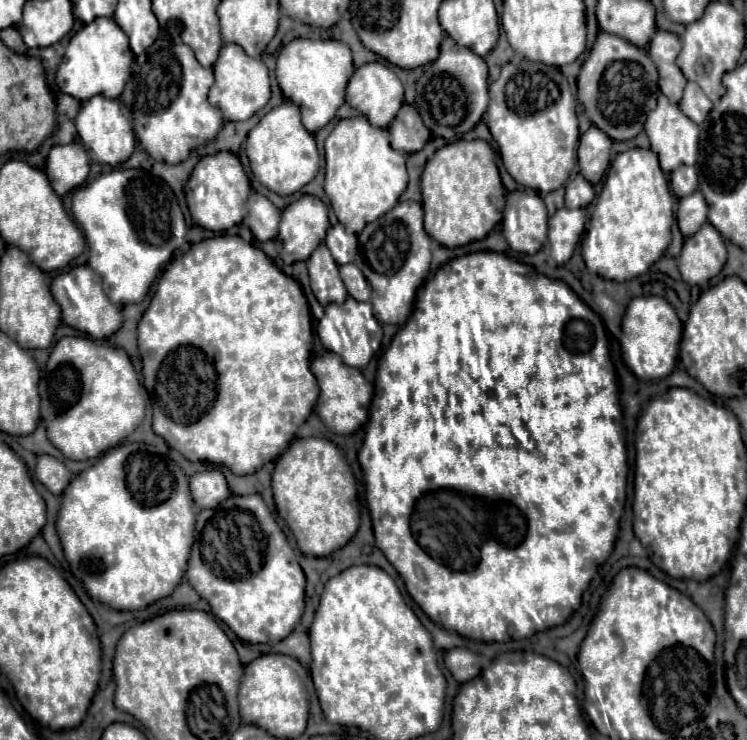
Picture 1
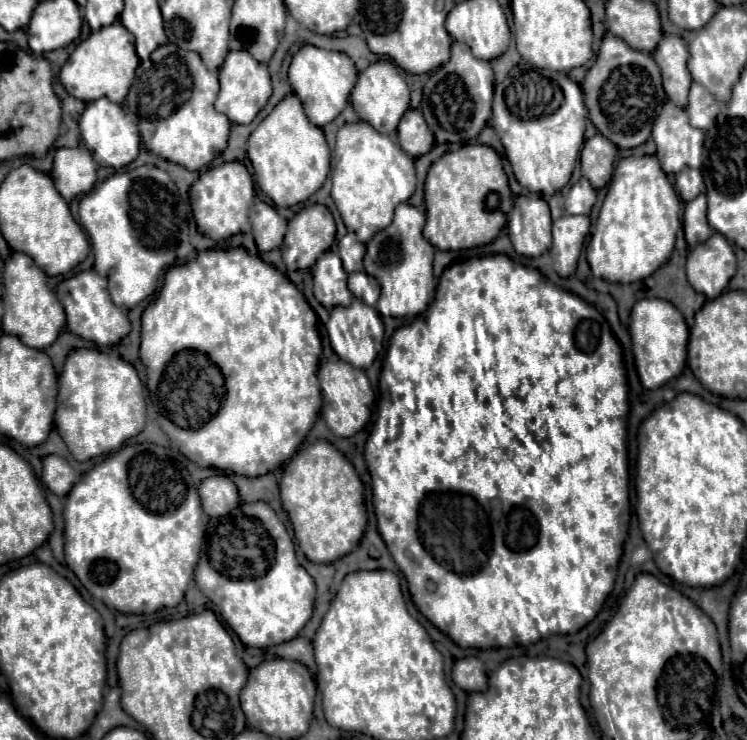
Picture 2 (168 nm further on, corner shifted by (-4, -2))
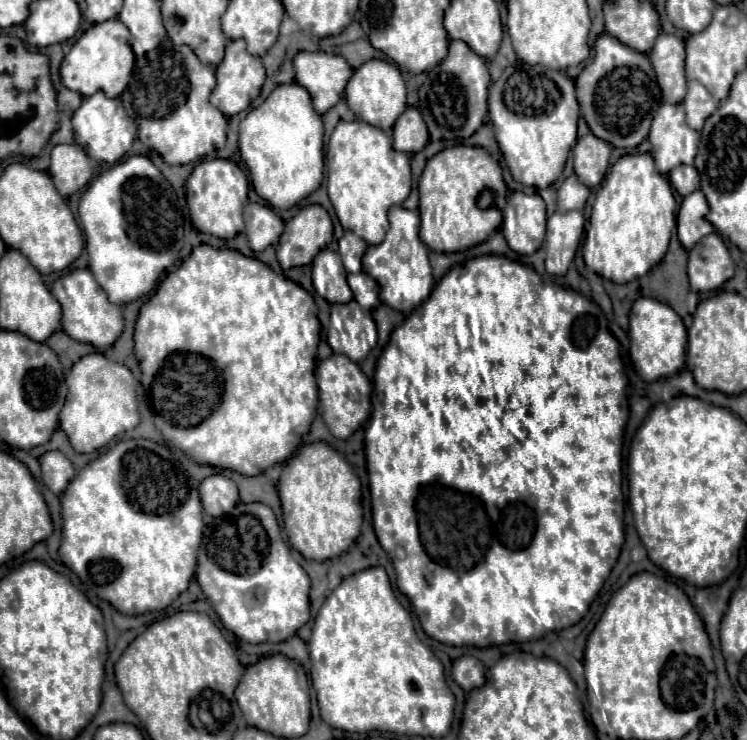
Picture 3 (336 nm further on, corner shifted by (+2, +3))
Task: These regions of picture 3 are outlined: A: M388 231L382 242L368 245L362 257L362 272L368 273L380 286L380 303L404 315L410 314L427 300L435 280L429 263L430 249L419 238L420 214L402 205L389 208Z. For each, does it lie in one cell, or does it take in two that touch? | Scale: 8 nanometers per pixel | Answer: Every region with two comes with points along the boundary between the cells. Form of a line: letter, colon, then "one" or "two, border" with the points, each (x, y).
A: one

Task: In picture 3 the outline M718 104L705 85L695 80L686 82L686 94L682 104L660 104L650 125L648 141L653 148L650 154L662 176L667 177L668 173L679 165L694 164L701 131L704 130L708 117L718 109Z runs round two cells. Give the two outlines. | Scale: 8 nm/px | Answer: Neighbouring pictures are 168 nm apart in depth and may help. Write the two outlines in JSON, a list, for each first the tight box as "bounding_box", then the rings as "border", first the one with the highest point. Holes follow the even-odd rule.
[{"bounding_box":[682,81,718,132],"border":[[[699,81],[686,82],[686,94],[682,102],[686,123],[698,132],[704,130],[708,117],[718,109],[717,100]]]},{"bounding_box":[648,102,701,177],"border":[[[662,102],[658,107],[658,112],[651,122],[648,132],[648,141],[652,145],[651,156],[653,156],[656,169],[662,176],[667,177],[668,173],[679,165],[694,164],[695,156],[698,152],[701,132],[692,129],[686,123],[685,112],[682,104],[672,104]]]}]

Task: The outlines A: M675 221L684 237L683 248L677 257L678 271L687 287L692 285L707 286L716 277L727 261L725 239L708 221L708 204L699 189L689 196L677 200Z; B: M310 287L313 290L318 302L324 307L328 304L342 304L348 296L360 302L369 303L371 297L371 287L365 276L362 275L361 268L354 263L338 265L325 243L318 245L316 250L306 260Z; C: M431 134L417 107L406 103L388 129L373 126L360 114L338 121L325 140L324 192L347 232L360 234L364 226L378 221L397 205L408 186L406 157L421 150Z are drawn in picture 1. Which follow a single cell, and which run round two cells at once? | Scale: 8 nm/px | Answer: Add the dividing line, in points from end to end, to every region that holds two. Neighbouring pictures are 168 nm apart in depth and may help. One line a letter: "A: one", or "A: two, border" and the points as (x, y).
A: two, border (708, 221), (696, 232), (684, 237)
B: two, border (338, 265), (339, 276), (348, 295)
C: two, border (388, 129), (389, 143), (406, 156)

